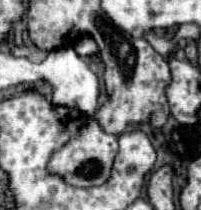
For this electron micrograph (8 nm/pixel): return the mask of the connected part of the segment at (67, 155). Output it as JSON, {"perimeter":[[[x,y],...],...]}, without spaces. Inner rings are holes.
{"perimeter":[[[88,119],[86,125],[82,127],[80,135],[74,137],[68,145],[64,145],[60,151],[56,151],[50,159],[50,173],[60,175],[66,183],[74,187],[92,187],[105,183],[110,175],[115,156],[118,152],[118,136],[106,135],[102,127],[94,119]],[[94,161],[99,164],[99,174],[94,174]]]}

